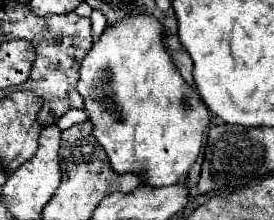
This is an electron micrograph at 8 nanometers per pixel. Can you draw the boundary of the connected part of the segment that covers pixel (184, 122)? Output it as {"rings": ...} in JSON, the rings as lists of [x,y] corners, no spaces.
{"rings":[[[133,16],[109,26],[83,58],[77,88],[85,100],[85,110],[89,110],[93,136],[105,148],[113,172],[133,172],[151,188],[187,180],[199,156],[205,128],[209,126],[209,110],[201,96],[181,78],[177,66],[163,48],[161,24],[157,20],[151,20],[151,16]]]}

